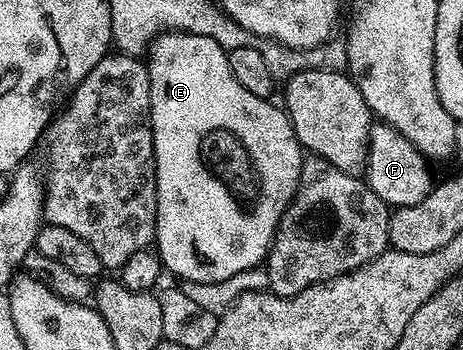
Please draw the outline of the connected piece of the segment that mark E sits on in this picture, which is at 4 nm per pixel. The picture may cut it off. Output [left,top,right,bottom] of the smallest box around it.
[147,32,303,286]

